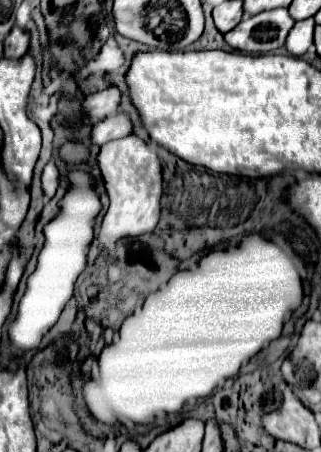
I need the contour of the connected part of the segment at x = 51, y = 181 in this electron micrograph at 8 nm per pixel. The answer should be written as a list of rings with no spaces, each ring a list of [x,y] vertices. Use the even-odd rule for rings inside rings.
[[[49,162],[49,164],[43,168],[43,174],[41,174],[41,188],[43,188],[43,194],[45,194],[47,198],[53,198],[57,186],[59,186],[59,182],[61,182],[61,176],[59,176],[55,164]]]

